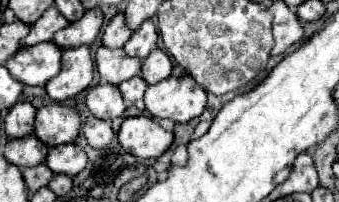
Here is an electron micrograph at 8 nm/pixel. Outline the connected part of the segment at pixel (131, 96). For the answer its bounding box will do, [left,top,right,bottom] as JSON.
[119,76,147,110]

